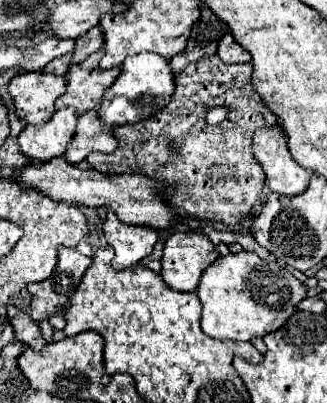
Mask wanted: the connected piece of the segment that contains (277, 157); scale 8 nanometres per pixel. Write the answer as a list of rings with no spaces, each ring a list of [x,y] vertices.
[[[277,124],[271,128],[259,128],[253,136],[255,158],[263,166],[267,184],[273,192],[285,196],[297,196],[307,190],[311,180],[311,170],[301,168],[287,150],[285,130]]]

